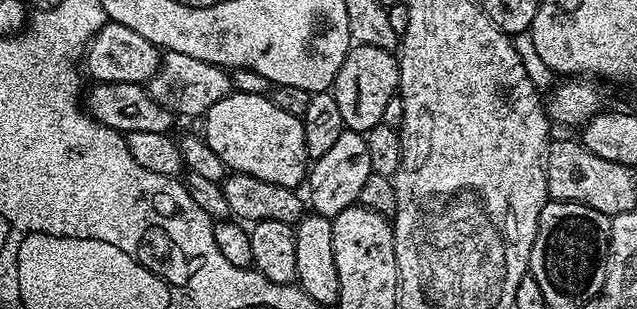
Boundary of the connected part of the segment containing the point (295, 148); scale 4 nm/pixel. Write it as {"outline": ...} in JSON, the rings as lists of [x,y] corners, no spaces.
{"outline":[[[233,91],[231,96],[222,98],[222,102],[214,102],[210,110],[202,118],[202,135],[204,140],[222,158],[225,169],[232,172],[245,172],[254,178],[262,178],[262,182],[274,182],[278,186],[299,189],[309,175],[310,157],[306,150],[304,137],[304,121],[294,114],[286,114],[286,110],[278,110],[267,95],[242,93]]]}

